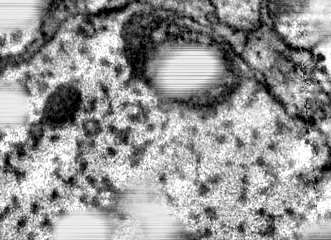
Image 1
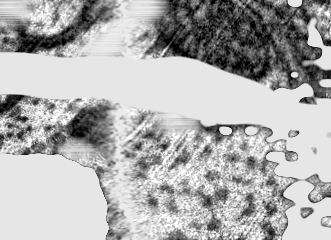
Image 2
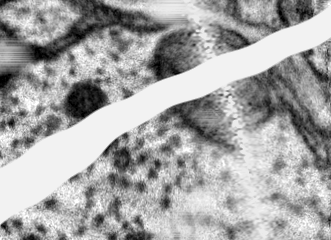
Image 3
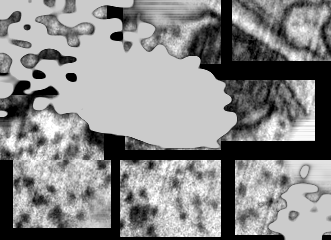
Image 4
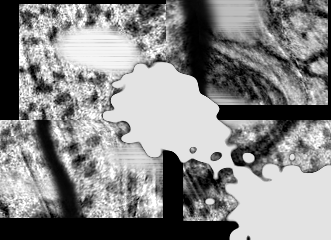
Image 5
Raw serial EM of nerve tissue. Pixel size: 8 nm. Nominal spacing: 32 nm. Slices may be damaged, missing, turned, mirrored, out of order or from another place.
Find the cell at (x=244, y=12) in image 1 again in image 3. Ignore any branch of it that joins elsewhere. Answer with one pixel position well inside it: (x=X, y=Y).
(x=259, y=3)

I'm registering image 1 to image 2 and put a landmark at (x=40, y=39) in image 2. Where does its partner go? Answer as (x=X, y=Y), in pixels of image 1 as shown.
(x=7, y=58)

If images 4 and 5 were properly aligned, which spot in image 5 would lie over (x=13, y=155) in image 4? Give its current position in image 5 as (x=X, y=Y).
(x=35, y=16)

